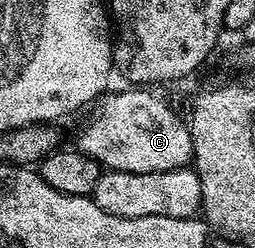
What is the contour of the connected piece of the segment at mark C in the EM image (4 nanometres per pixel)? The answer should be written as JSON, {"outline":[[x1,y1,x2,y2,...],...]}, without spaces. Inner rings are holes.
{"outline":[[129,89,133,91,117,91,106,94,100,100,101,108,97,116,81,131,75,143,76,150,83,152,97,163,115,171,131,173,163,173,171,169,189,167,193,157,193,138,189,132,189,124,180,119,163,100,152,95,149,89]]}

